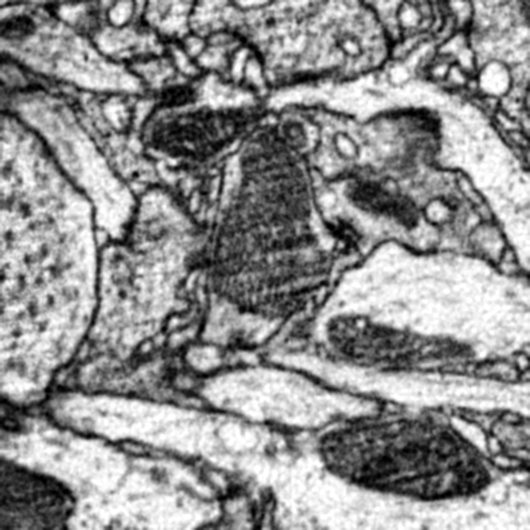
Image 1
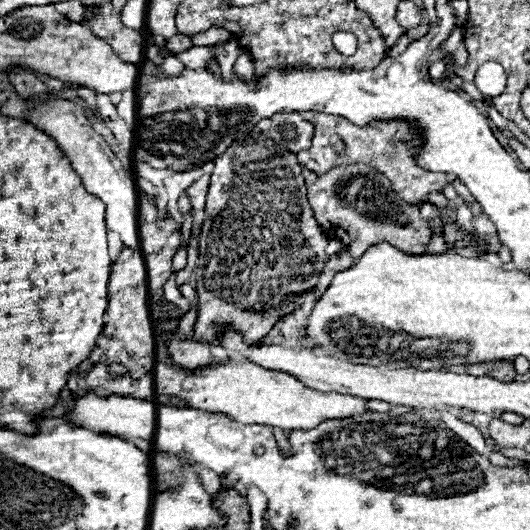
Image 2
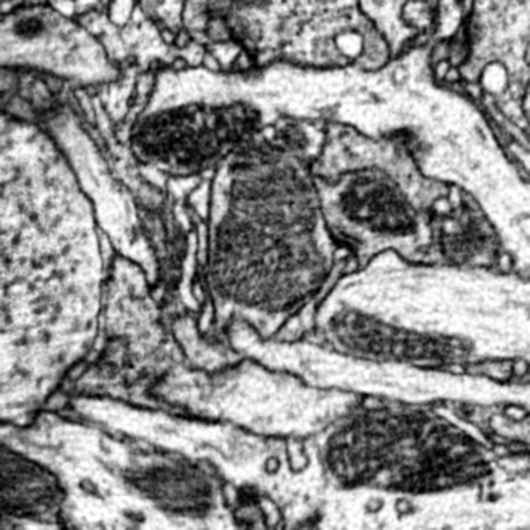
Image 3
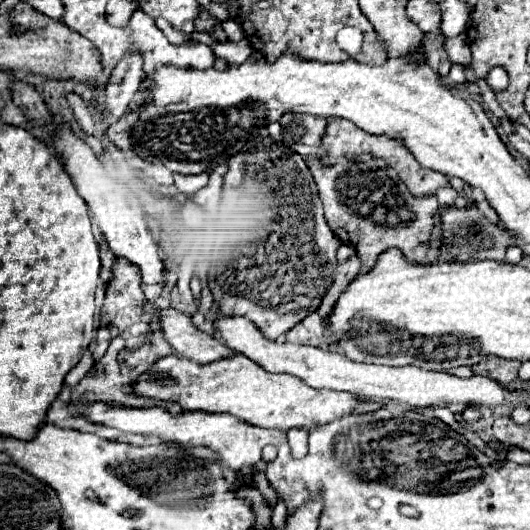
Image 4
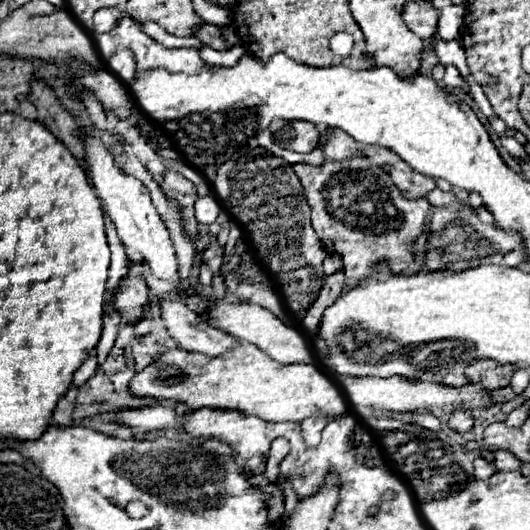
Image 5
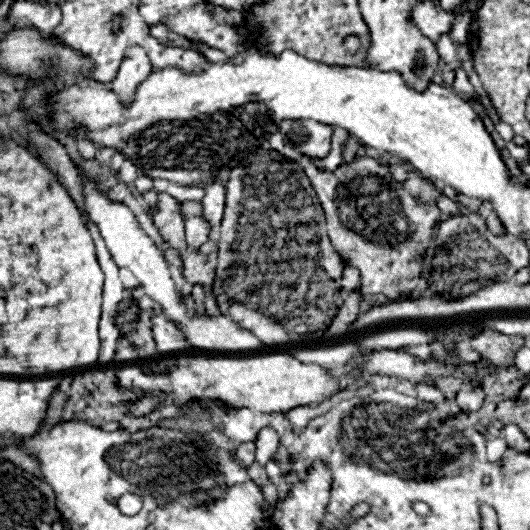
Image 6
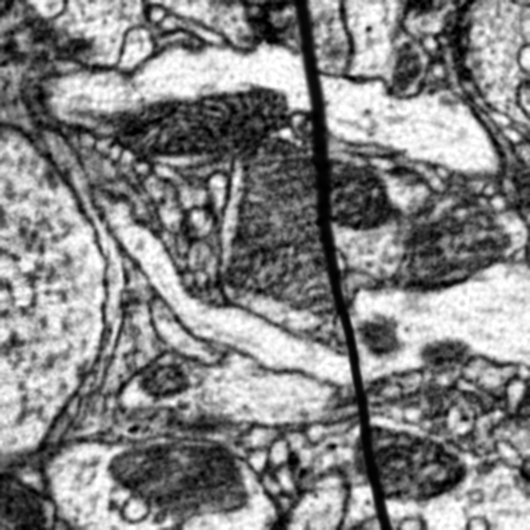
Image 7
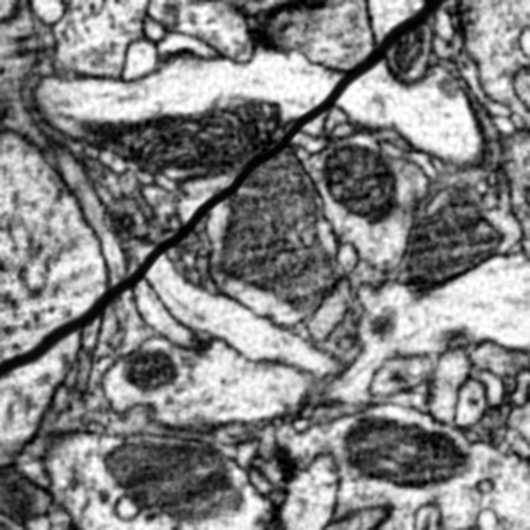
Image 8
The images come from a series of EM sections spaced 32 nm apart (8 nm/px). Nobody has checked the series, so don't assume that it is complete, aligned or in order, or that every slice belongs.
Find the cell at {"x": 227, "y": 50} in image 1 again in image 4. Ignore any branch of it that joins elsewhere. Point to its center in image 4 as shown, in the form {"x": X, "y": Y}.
{"x": 85, "y": 11}

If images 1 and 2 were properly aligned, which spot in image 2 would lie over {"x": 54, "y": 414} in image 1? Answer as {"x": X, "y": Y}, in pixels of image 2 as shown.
{"x": 65, "y": 414}

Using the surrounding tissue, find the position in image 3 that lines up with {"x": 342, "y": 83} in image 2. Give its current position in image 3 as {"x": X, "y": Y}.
{"x": 348, "y": 87}

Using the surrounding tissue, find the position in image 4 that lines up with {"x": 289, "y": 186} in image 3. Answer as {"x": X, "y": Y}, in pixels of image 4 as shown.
{"x": 290, "y": 177}

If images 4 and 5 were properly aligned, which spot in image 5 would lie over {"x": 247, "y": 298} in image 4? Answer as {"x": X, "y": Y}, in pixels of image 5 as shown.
{"x": 262, "y": 289}

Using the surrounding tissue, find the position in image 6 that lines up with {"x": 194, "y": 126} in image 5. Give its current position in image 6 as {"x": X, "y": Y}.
{"x": 205, "y": 127}

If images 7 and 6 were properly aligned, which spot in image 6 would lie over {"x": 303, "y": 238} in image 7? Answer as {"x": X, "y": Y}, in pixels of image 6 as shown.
{"x": 295, "y": 259}

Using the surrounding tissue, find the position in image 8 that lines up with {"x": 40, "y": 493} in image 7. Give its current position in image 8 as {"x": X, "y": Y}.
{"x": 36, "y": 480}

